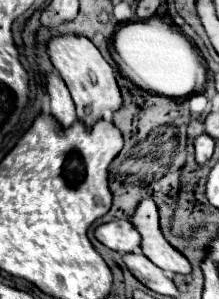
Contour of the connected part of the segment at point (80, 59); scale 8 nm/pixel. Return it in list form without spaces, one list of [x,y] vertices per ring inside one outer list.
[[[56,35],[48,41],[48,57],[54,65],[54,69],[64,79],[74,105],[78,119],[84,121],[88,127],[102,117],[102,113],[114,113],[122,107],[122,95],[116,85],[114,69],[106,63],[106,59],[100,55],[100,51],[94,47],[92,41],[84,35]]]

